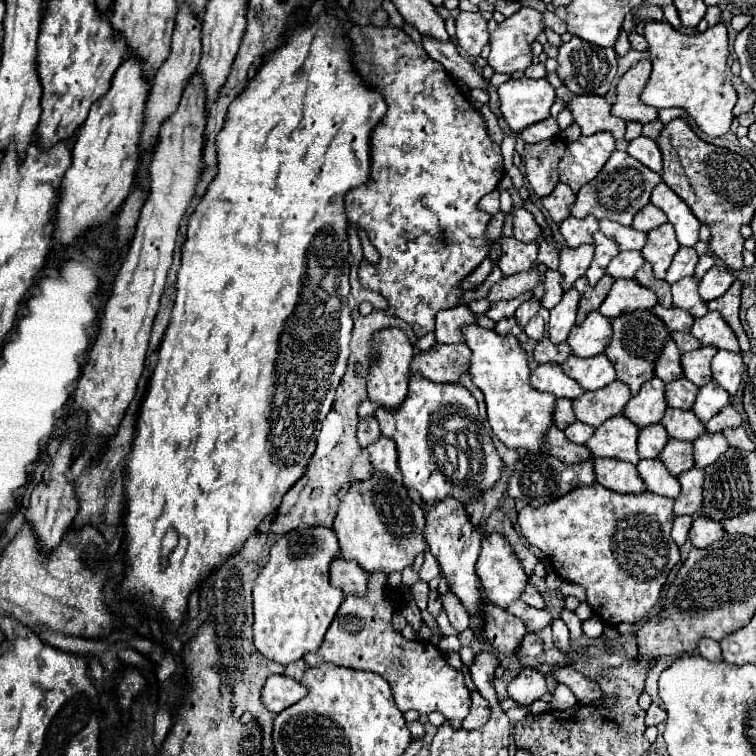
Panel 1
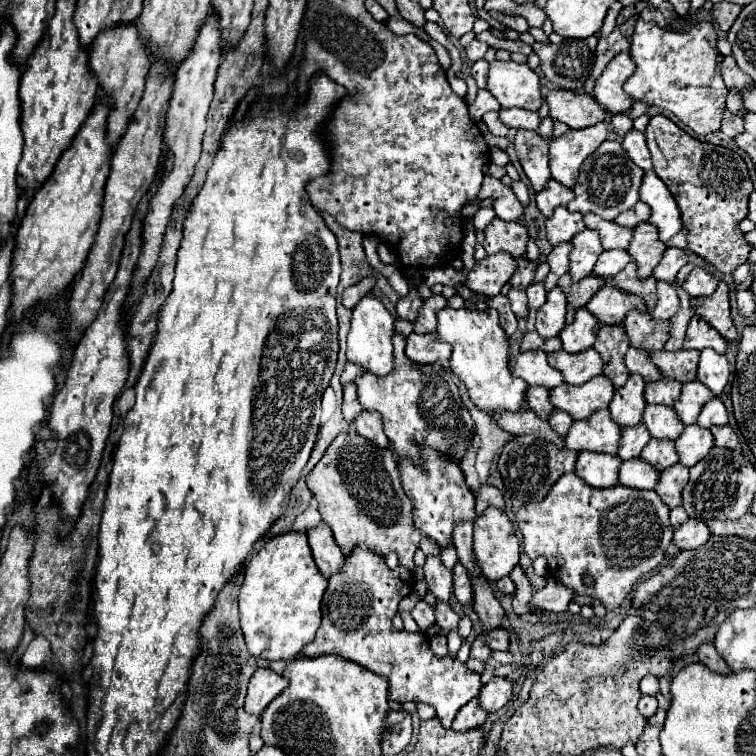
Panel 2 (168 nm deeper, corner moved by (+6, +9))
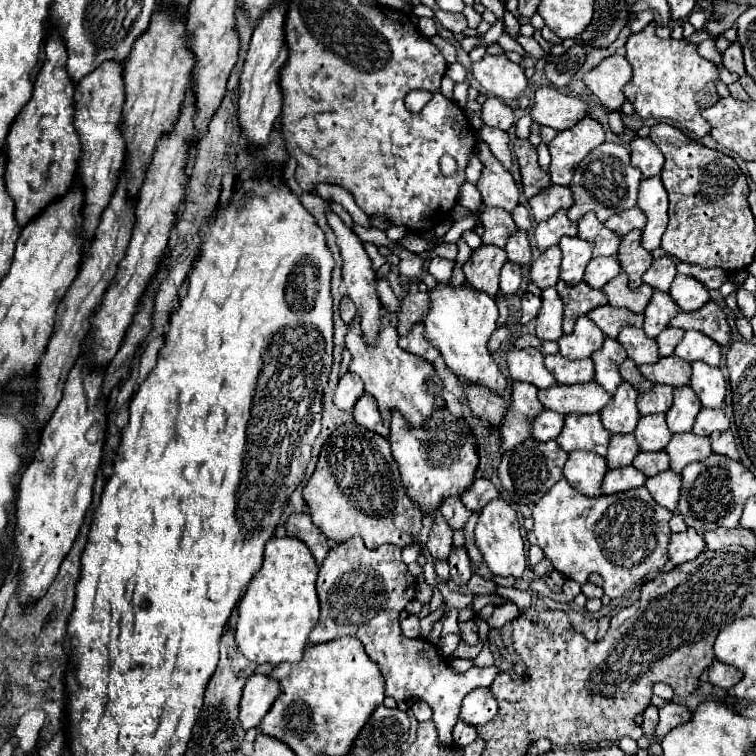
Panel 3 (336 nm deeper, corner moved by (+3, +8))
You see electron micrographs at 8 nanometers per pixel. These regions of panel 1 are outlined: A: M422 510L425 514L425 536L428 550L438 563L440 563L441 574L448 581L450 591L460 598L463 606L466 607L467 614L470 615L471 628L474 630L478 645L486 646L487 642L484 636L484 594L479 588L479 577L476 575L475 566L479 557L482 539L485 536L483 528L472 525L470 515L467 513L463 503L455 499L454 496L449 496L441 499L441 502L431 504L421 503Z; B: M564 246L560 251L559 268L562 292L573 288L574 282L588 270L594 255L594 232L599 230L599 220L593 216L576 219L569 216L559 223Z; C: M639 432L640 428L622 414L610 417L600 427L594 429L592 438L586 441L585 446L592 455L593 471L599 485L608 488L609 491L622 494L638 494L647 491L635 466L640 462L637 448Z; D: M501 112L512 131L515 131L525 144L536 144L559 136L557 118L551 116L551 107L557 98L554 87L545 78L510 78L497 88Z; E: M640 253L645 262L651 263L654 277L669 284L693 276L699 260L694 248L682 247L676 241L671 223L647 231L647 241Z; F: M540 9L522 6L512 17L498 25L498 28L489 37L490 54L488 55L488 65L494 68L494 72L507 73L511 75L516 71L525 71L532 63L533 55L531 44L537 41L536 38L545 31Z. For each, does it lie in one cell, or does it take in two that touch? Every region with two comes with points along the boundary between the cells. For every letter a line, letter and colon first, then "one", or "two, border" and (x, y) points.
A: one
B: two, border (592, 244), (586, 243), (576, 247), (564, 245)
C: two, border (593, 458), (617, 458), (629, 461), (634, 465)
D: two, border (550, 116), (530, 124), (517, 133)
E: two, border (680, 246), (673, 254), (671, 262), (667, 267), (664, 275), (665, 279)
F: one

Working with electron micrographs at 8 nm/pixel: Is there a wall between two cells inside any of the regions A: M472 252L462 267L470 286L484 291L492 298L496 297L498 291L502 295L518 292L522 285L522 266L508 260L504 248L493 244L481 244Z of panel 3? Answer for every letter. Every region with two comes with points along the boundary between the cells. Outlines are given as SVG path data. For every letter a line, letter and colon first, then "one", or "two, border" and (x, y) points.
A: two, border (508, 260), (499, 268), (498, 284), (500, 290)

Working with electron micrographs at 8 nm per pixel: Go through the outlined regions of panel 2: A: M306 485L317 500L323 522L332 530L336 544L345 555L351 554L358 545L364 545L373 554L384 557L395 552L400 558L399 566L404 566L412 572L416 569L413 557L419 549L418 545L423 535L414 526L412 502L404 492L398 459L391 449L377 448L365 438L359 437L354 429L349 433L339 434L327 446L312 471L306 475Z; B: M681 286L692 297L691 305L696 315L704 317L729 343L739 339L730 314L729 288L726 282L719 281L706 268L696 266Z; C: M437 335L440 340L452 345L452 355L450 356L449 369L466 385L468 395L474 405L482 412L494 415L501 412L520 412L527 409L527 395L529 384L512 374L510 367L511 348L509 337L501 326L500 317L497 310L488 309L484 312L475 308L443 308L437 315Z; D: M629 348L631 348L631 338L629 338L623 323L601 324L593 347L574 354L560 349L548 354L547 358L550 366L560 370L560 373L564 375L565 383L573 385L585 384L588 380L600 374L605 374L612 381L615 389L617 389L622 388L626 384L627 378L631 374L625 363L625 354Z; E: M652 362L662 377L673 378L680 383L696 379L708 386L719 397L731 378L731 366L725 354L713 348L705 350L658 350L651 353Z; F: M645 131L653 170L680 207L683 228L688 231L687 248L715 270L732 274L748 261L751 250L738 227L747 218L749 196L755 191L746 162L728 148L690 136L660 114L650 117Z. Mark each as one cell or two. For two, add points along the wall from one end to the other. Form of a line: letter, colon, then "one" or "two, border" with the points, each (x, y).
A: one
B: two, border (719, 281), (713, 292), (707, 295), (692, 297)
C: one
D: two, border (593, 346), (601, 358), (603, 373)
E: two, border (701, 350), (697, 362), (697, 378)
F: one

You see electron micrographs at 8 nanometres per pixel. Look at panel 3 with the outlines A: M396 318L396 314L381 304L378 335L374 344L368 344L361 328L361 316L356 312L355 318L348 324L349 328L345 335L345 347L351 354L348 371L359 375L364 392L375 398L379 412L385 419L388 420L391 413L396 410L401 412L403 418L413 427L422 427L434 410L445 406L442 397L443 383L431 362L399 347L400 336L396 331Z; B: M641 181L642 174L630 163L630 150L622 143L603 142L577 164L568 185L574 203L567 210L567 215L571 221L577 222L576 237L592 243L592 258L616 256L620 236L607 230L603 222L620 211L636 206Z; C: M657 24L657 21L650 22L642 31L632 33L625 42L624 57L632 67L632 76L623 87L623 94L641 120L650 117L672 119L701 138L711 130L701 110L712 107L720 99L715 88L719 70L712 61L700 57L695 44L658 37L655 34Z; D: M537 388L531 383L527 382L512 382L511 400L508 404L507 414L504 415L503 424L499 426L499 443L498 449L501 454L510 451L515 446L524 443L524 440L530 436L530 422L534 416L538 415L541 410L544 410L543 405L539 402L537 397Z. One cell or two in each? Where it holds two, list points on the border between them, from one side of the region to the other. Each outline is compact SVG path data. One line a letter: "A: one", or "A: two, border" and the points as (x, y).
A: one
B: two, border (577, 221), (585, 212), (591, 211), (602, 222)
C: one
D: one

